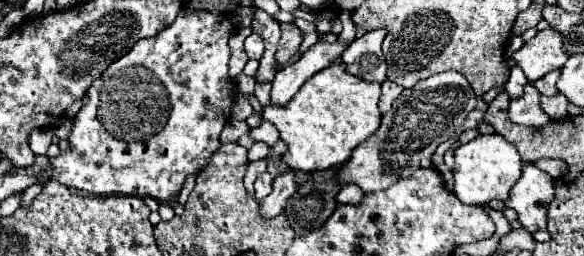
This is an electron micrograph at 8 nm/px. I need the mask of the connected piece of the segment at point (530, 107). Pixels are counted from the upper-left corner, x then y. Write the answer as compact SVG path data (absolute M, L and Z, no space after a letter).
M529 82L525 84L525 92L521 98L513 100L509 106L509 118L515 124L523 124L523 126L543 126L547 124L551 118L541 110L539 106L539 92L537 88Z

